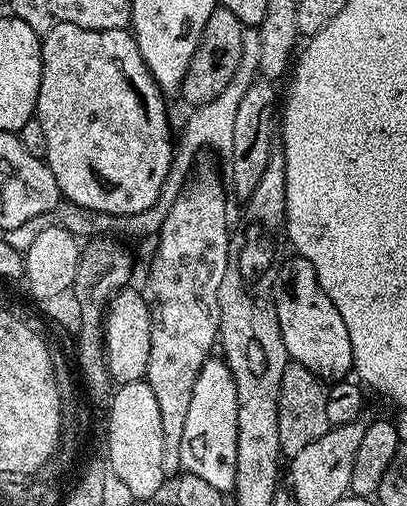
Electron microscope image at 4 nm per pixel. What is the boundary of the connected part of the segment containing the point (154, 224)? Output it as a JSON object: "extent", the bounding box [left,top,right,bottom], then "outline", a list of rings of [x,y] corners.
{"extent":[49,26,261,239],"outline":[[[244,26],[241,39],[241,61],[238,64],[236,74],[229,81],[229,84],[220,95],[209,103],[201,104],[192,108],[190,115],[183,127],[181,141],[177,143],[175,157],[171,161],[169,175],[161,187],[161,193],[157,202],[147,211],[141,211],[133,215],[109,215],[107,212],[89,212],[87,208],[71,201],[61,199],[51,209],[49,223],[69,231],[80,239],[93,239],[102,235],[117,237],[117,234],[127,237],[151,237],[158,236],[161,227],[164,225],[164,217],[169,213],[173,203],[182,193],[183,182],[192,172],[191,161],[193,157],[203,148],[228,150],[233,143],[234,121],[237,120],[238,104],[242,96],[248,91],[252,82],[257,79],[261,61],[261,35],[258,26]]]}

